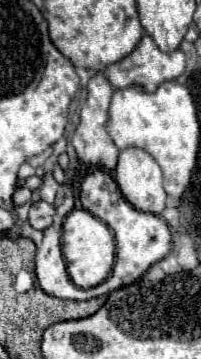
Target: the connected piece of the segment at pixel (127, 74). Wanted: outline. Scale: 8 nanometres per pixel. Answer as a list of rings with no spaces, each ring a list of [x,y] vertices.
[[[143,35],[137,49],[123,61],[105,69],[105,77],[115,89],[141,85],[147,93],[153,93],[163,81],[177,79],[185,71],[185,55],[181,49],[161,53],[149,35]]]

